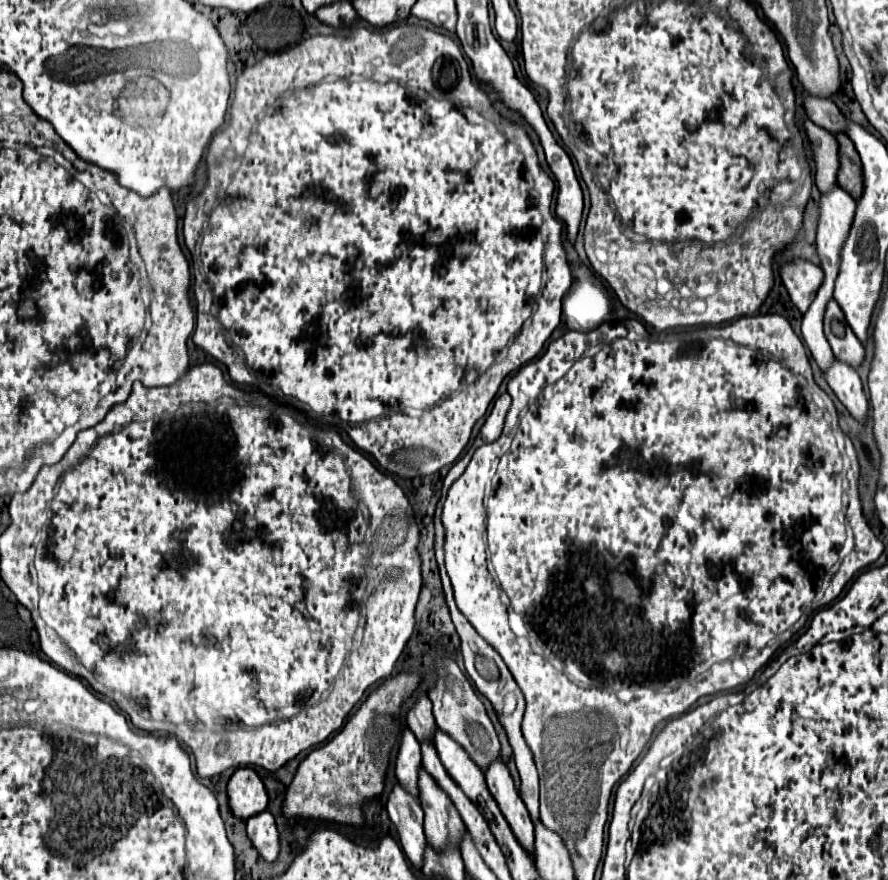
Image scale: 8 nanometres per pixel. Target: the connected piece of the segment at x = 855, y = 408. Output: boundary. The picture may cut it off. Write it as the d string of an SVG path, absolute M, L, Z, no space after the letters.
M836 360L832 364L832 370L826 372L826 380L838 400L848 408L848 412L858 420L866 422L868 418L868 400L862 388L862 380L854 368L848 368L848 364Z

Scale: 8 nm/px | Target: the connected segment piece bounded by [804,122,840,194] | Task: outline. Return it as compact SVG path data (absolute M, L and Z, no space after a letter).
M804 122L806 134L814 146L814 160L816 160L816 186L820 192L828 194L838 184L838 168L840 168L840 154L838 154L838 140L826 132L824 128Z

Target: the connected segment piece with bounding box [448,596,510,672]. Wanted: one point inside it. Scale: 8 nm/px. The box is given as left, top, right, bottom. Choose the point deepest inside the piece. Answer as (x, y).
(471, 641)

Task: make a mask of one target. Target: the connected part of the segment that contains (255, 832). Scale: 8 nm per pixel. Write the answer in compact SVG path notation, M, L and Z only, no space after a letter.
M270 812L252 816L246 822L246 834L248 834L252 846L258 850L260 858L264 858L266 862L274 862L278 858L280 838L278 838L274 816Z

